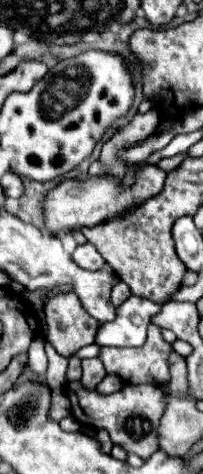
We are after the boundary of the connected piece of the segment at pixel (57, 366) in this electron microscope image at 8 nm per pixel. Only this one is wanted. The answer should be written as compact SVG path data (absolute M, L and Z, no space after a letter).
M44 339L44 349L48 355L48 371L46 371L46 381L50 385L50 389L58 389L64 385L64 375L66 375L66 365L68 365L68 357L62 357L48 339Z

